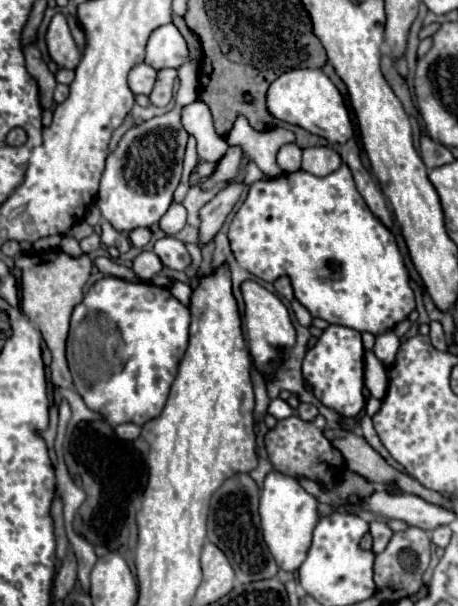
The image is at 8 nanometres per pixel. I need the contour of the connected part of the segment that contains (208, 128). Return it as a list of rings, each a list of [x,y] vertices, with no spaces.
[[[195,100],[193,104],[185,106],[181,122],[183,122],[185,130],[191,136],[195,136],[197,154],[199,154],[201,160],[217,162],[217,160],[221,160],[221,156],[225,156],[229,146],[227,146],[227,142],[221,136],[217,136],[207,104]]]

